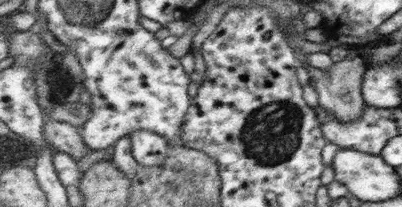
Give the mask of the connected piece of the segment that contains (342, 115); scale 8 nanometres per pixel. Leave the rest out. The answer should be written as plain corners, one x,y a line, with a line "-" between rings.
362,47
349,49
348,57
336,62
331,70
324,71
307,67
310,78
309,88
315,93
318,106
327,114
334,114
340,122
358,120
368,104
362,96
361,86
367,70
367,52

